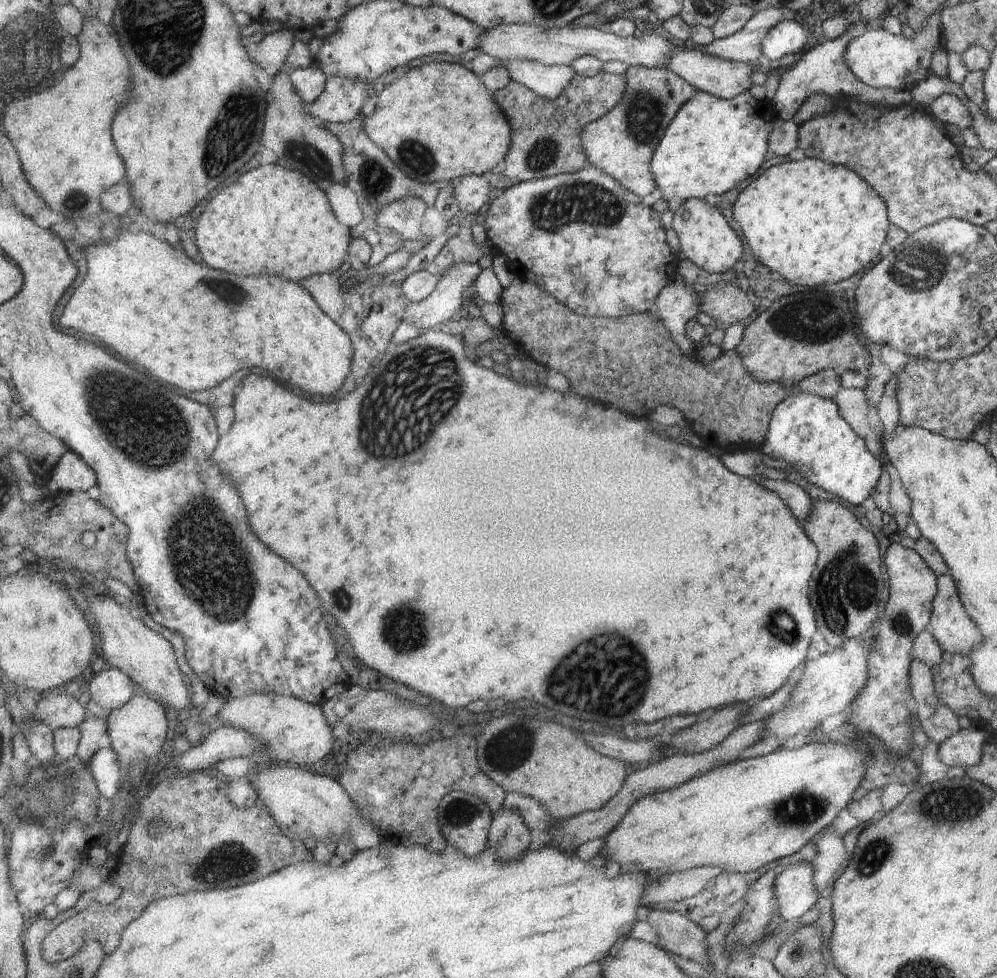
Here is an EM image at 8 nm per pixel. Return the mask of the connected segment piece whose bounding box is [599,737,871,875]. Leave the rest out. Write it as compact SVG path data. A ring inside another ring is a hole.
M861 738L859 744L851 744L851 746L845 746L839 742L809 742L805 743L801 747L789 750L783 750L782 747L776 749L773 752L765 754L764 756L751 757L748 759L738 759L733 764L720 766L715 769L707 771L702 776L695 776L693 780L677 786L677 788L671 788L671 790L663 790L663 792L655 792L655 794L645 795L645 798L639 798L631 808L629 812L625 814L625 818L622 818L621 822L617 824L617 828L613 828L611 832L605 836L607 844L603 848L603 852L600 855L600 863L613 861L620 864L623 868L637 868L648 875L664 875L667 873L678 873L695 867L710 866L717 867L721 870L721 874L726 872L727 874L735 873L748 873L773 860L779 860L783 856L789 856L794 852L797 853L800 848L805 846L810 841L814 841L828 824L834 822L834 818L841 809L845 809L847 804L852 801L853 790L857 788L858 782L863 778L863 770L867 768L867 760L869 760L869 752L863 754L863 748L868 749L871 745L870 741L866 738Z

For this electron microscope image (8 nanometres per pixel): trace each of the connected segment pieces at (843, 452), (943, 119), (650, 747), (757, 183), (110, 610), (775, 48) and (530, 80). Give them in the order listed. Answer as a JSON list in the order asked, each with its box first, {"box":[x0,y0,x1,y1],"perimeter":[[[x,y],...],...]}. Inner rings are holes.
[{"box":[758,388,882,506],"perimeter":[[[796,388],[775,405],[765,440],[758,450],[774,460],[784,461],[807,482],[853,506],[859,506],[870,496],[882,471],[882,463],[867,451],[863,439],[839,416],[831,399]]]},{"box":[930,94,971,128],"perimeter":[[[941,94],[930,104],[931,115],[941,123],[951,124],[955,128],[969,128],[971,115],[968,104],[953,94]]]},{"box":[583,734,664,764],"perimeter":[[[583,734],[587,744],[603,754],[623,762],[631,762],[631,764],[643,764],[657,762],[662,759],[664,739],[657,738],[652,740],[632,741],[629,739],[619,738],[619,734],[615,736],[599,736],[599,734]]]},{"box":[732,157,890,288],"perimeter":[[[805,157],[801,161],[789,161],[784,163],[773,165],[757,176],[751,181],[735,199],[732,206],[733,220],[739,225],[740,234],[743,235],[744,240],[748,244],[752,258],[766,266],[771,272],[777,272],[780,278],[785,278],[792,285],[796,285],[804,288],[819,288],[823,284],[836,283],[841,280],[845,280],[850,276],[853,276],[856,272],[859,272],[861,268],[865,268],[869,262],[873,262],[879,254],[879,246],[883,244],[885,240],[890,222],[887,218],[887,208],[883,204],[883,200],[875,194],[875,190],[865,182],[861,180],[855,172],[851,172],[849,168],[841,165],[832,165],[828,162],[823,162],[816,158]]]},{"box":[89,598,191,714],"perimeter":[[[95,598],[89,606],[89,612],[97,618],[97,630],[99,630],[99,638],[103,640],[103,648],[101,648],[102,656],[113,667],[119,668],[132,678],[138,689],[146,694],[150,694],[156,699],[159,699],[166,705],[169,711],[173,714],[173,708],[175,710],[187,710],[191,706],[191,696],[189,696],[189,688],[185,686],[185,682],[182,681],[183,676],[180,666],[177,662],[175,649],[169,640],[163,638],[161,634],[151,630],[137,616],[133,616],[132,611],[128,609],[126,605],[120,605],[113,599],[105,600],[105,598]]]},{"box":[760,19,809,60],"perimeter":[[[795,19],[778,22],[767,29],[761,39],[760,50],[769,60],[777,60],[785,54],[795,54],[803,51],[807,44],[809,32],[803,23]]]},{"box":[504,58,577,100],"perimeter":[[[521,58],[507,60],[504,65],[513,81],[527,85],[549,100],[559,98],[577,76],[572,65],[543,66],[541,62],[529,62]]]}]

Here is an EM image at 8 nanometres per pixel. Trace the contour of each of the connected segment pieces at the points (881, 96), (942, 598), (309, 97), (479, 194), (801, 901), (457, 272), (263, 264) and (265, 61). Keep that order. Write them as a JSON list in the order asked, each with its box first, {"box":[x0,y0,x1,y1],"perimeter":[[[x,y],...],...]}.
[{"box":[768,32,912,121],"perimeter":[[[849,32],[841,34],[841,38],[835,40],[822,40],[809,50],[804,51],[799,61],[792,64],[778,79],[778,85],[773,97],[768,100],[773,106],[775,118],[785,121],[791,121],[795,116],[795,112],[799,110],[799,106],[805,102],[805,98],[809,94],[825,94],[825,96],[833,97],[836,100],[844,100],[846,98],[855,98],[859,102],[865,104],[888,106],[897,108],[897,106],[909,107],[912,105],[910,90],[895,90],[895,88],[874,89],[870,86],[861,84],[859,80],[855,80],[855,76],[847,70],[843,56],[843,50],[848,41],[851,40]]]},{"box":[924,574,981,656],"perimeter":[[[948,574],[936,576],[936,592],[932,600],[929,622],[924,630],[931,634],[941,652],[948,652],[949,654],[967,656],[973,646],[981,644],[981,632],[977,630],[977,626],[971,622],[971,618],[963,610],[955,590],[955,583]]]},{"box":[288,67,328,105],"perimeter":[[[301,67],[288,72],[305,103],[311,105],[323,96],[328,77],[319,67]]]},{"box":[455,176,494,218],"perimeter":[[[466,176],[455,182],[455,198],[460,202],[465,215],[473,218],[476,212],[483,210],[487,204],[491,189],[494,185],[493,180],[485,179],[483,176]]]},{"box":[773,861,819,921],"perimeter":[[[805,861],[790,863],[775,875],[773,898],[781,921],[797,920],[818,901],[819,892],[813,884],[814,866]]]},{"box":[415,261,484,330],"perimeter":[[[457,261],[451,270],[442,274],[437,290],[415,304],[415,324],[431,330],[441,322],[448,323],[457,318],[467,301],[467,290],[475,284],[484,268],[479,263]]]},{"box":[193,163,352,282],"perimeter":[[[282,163],[261,166],[243,174],[237,182],[215,195],[196,221],[193,235],[200,260],[209,266],[244,277],[274,274],[289,282],[298,282],[335,272],[350,252],[352,229],[335,216],[325,191],[298,170],[286,169]]]},{"box":[246,27,296,76],"perimeter":[[[282,27],[279,31],[266,35],[259,44],[250,44],[246,49],[251,60],[269,76],[277,76],[286,70],[287,56],[296,42],[294,31]]]}]

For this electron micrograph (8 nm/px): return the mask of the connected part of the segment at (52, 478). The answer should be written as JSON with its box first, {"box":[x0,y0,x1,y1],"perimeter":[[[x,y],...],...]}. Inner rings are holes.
{"box":[48,450,97,493],"perimeter":[[[68,450],[59,460],[55,472],[48,475],[49,490],[51,493],[59,492],[89,492],[97,488],[97,474],[89,468],[85,461],[75,450]]]}

